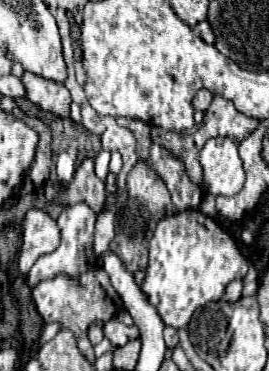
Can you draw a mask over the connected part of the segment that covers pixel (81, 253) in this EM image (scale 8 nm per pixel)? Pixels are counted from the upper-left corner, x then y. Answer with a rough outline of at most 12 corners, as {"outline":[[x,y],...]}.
{"outline":[[85,203],[57,217],[61,245],[27,283],[79,275],[89,265],[97,215]]}

